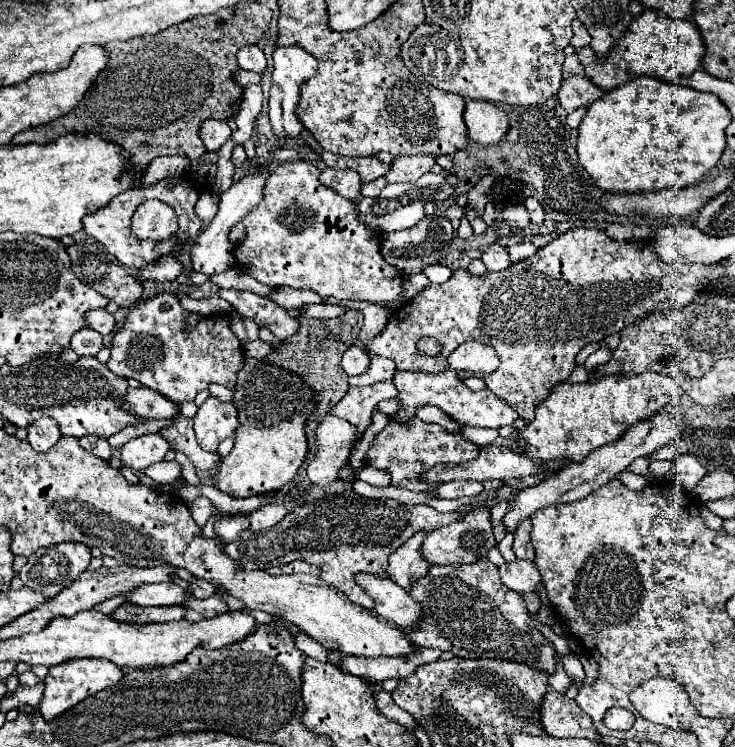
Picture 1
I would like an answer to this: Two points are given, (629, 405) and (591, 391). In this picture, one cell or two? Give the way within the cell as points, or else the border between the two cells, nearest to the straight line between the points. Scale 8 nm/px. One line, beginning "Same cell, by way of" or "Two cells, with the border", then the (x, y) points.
Same cell, by way of (614, 387)

